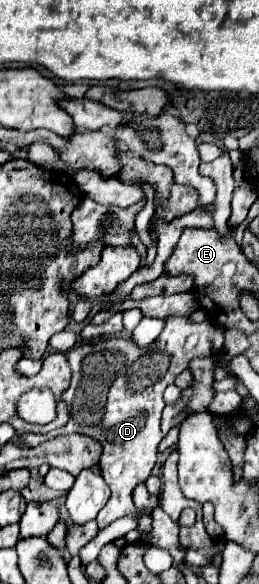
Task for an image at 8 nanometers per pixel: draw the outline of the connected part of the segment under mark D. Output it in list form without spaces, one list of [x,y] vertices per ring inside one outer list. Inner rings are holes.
[[[169,315],[165,319],[165,327],[161,331],[161,335],[147,347],[137,347],[137,343],[133,339],[113,339],[113,351],[105,351],[105,353],[97,353],[99,357],[85,357],[83,361],[69,361],[71,369],[73,369],[73,381],[71,387],[61,395],[61,399],[69,405],[69,423],[63,429],[55,429],[47,435],[23,435],[23,441],[29,447],[35,447],[39,443],[43,443],[45,439],[63,435],[63,433],[81,433],[87,437],[93,437],[101,443],[103,453],[99,459],[99,467],[101,467],[101,477],[105,479],[105,483],[111,489],[111,499],[107,501],[107,505],[99,511],[97,515],[97,525],[99,529],[107,527],[111,521],[131,515],[137,511],[137,507],[133,505],[133,489],[147,481],[147,477],[151,475],[155,461],[157,461],[157,447],[163,439],[159,423],[161,423],[161,413],[165,407],[163,401],[163,391],[175,381],[175,377],[185,371],[189,367],[189,361],[193,357],[213,357],[215,349],[223,347],[223,327],[213,323],[213,321],[203,321],[203,323],[189,323],[189,317],[175,317]]]

